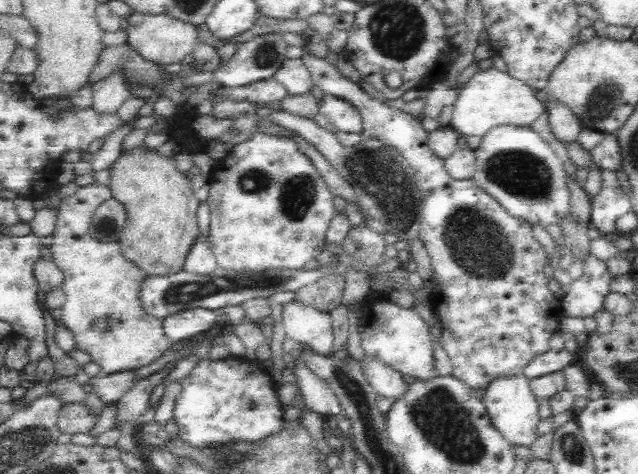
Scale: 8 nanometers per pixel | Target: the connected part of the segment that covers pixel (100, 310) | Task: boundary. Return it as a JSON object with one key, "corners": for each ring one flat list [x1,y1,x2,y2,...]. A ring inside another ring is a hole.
{"corners":[[94,180,63,198,51,248,53,262,64,273,66,302,60,323,74,333,75,348,90,355,102,375,147,366,173,345,163,329,163,319,146,312,141,304,139,294,148,275,122,255,118,241,101,242,90,237,96,209,110,197,108,185]]}

